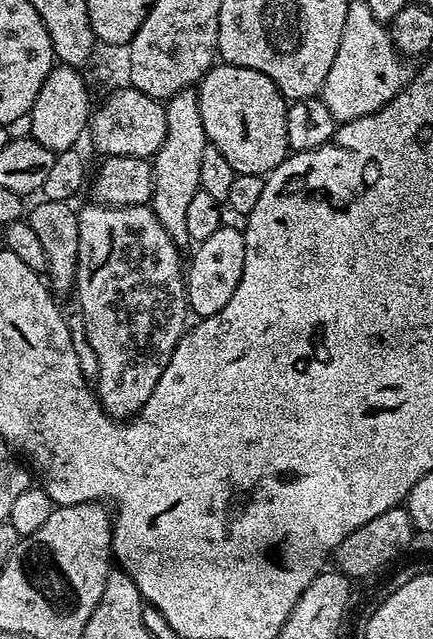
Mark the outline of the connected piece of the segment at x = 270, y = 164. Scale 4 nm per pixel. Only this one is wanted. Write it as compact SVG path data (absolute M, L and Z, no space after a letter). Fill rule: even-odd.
M219 62L203 75L197 91L207 143L225 154L235 173L266 177L287 159L288 101L283 99L279 87L269 77L257 70Z

